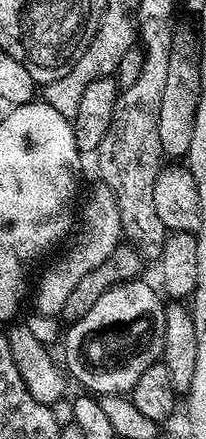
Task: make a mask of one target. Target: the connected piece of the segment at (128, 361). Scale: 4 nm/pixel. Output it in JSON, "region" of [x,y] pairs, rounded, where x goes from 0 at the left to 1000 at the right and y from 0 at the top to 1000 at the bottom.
{"region":[[[684,638],[607,640],[587,649],[539,654],[515,667],[481,672],[461,699],[442,699],[442,708],[422,708],[403,727],[350,733],[320,747],[335,752],[316,759],[311,838],[330,856],[350,866],[359,859],[413,884],[398,888],[437,897],[621,897],[655,882],[675,854],[694,854],[694,845],[714,845],[714,836],[733,836],[757,822],[786,820],[801,800],[791,754],[801,752],[806,688],[757,656],[743,661],[714,642]]]}

